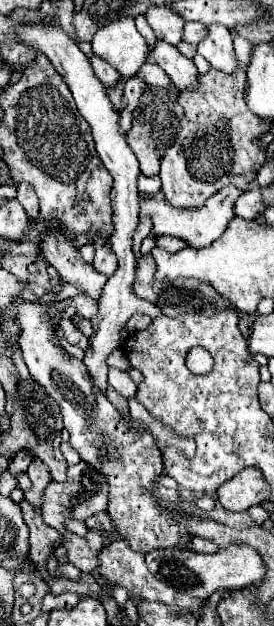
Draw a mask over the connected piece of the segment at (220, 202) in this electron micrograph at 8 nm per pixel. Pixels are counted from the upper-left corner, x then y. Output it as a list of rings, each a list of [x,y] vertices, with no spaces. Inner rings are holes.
[[[228,184],[228,186],[224,186],[222,192],[212,194],[208,198],[208,202],[206,202],[204,208],[196,208],[196,210],[180,210],[180,208],[174,208],[172,204],[168,204],[164,200],[162,194],[156,194],[156,198],[144,198],[142,200],[142,210],[140,210],[142,214],[140,216],[150,216],[152,218],[154,234],[158,234],[158,236],[170,234],[170,236],[176,236],[176,238],[186,240],[192,248],[204,248],[212,240],[220,238],[220,234],[226,230],[228,222],[236,216],[234,214],[234,202],[236,202],[236,198],[240,194],[242,194],[240,188]]]

